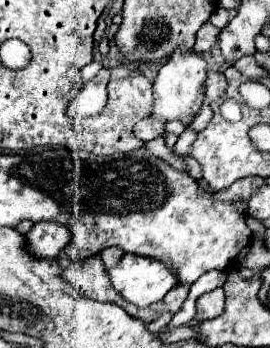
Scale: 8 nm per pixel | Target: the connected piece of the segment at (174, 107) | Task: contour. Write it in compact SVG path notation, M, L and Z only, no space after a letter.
M178 46L174 50L174 54L170 56L170 60L164 64L164 68L160 68L158 78L154 82L156 102L154 102L152 116L160 118L164 122L170 122L170 120L186 122L186 118L190 114L196 114L202 106L204 80L206 80L206 60L204 60L204 56L194 52L194 50L184 50L182 46Z

